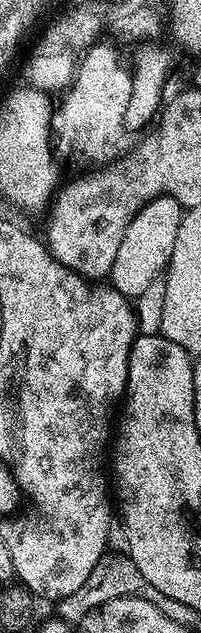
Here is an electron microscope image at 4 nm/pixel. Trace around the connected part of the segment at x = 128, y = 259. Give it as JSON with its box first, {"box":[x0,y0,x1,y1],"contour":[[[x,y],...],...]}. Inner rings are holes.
{"box":[109,197,184,299],"contour":[[[152,197],[131,218],[129,227],[123,233],[121,247],[117,247],[117,259],[113,259],[109,274],[110,284],[121,296],[136,299],[154,283],[155,276],[159,277],[166,270],[184,212],[183,206],[172,197]]]}

